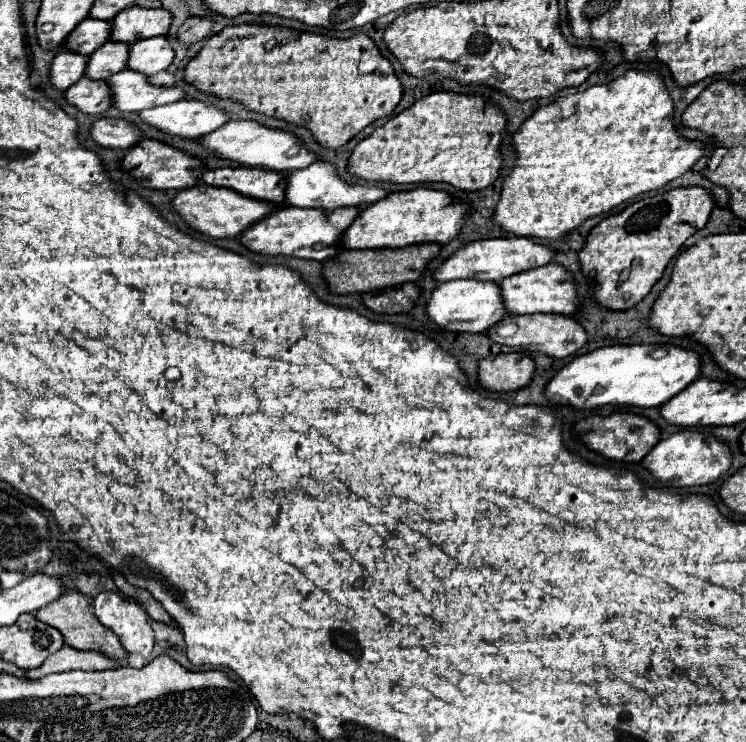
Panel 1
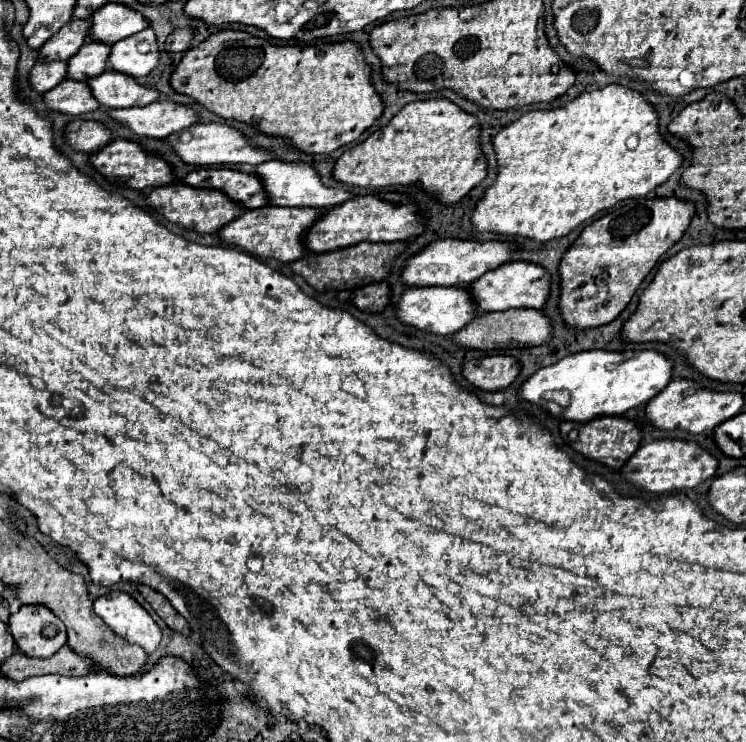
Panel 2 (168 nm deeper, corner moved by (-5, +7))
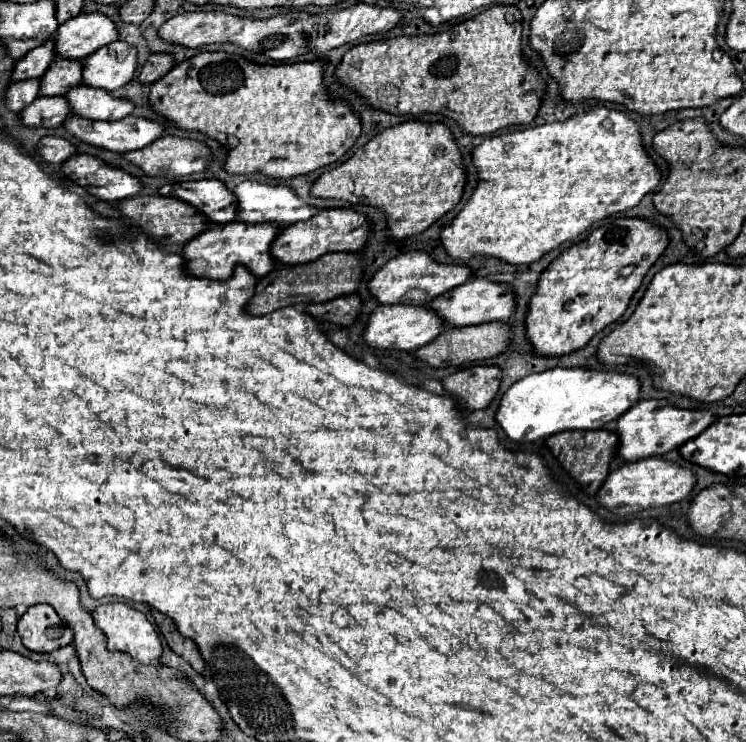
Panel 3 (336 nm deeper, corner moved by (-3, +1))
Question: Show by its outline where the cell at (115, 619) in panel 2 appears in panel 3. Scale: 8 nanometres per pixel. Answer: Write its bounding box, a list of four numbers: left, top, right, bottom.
[92,603,162,665]

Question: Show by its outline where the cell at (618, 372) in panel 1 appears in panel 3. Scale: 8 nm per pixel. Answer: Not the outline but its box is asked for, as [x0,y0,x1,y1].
[494,367,640,443]

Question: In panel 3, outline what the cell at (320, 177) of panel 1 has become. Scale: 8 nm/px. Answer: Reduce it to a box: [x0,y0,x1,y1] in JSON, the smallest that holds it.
[234,181,318,227]

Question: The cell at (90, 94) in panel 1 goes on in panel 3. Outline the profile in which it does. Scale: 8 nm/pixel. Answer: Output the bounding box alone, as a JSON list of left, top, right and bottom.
[20,97,68,127]

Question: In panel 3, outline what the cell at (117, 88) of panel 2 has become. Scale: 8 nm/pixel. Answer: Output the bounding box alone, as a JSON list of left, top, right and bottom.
[64,87,134,121]

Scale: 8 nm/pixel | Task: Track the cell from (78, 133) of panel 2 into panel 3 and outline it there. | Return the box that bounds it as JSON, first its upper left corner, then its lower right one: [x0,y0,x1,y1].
[36,137,76,163]

